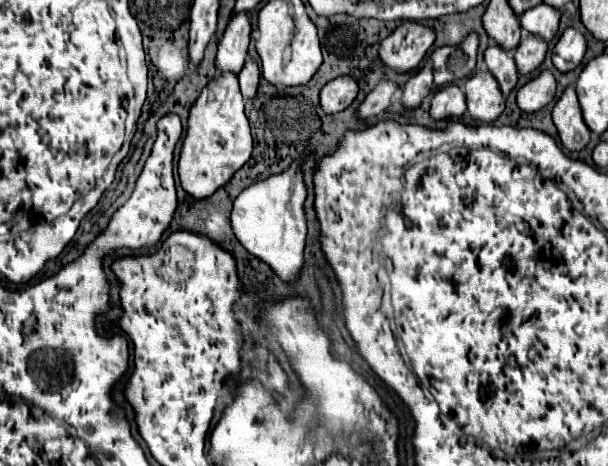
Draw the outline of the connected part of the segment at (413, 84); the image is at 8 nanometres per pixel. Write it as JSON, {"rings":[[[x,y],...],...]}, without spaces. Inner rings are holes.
{"rings":[[[426,64],[422,70],[418,70],[402,88],[402,106],[406,110],[416,110],[422,106],[424,98],[430,94],[432,90],[432,68],[430,64]]]}

